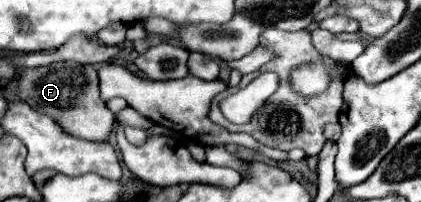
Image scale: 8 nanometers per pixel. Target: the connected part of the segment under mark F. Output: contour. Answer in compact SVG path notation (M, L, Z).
M56 61L36 69L24 69L18 75L18 95L38 113L52 117L62 127L62 131L72 137L102 143L104 139L108 141L108 135L114 127L114 115L100 99L98 73L94 65Z

